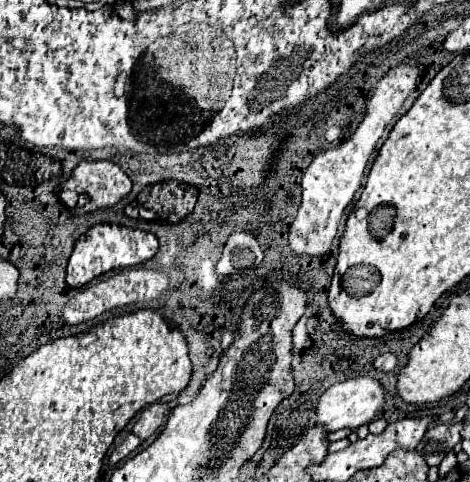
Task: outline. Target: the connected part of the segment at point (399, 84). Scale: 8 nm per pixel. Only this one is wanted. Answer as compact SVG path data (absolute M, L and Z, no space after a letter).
M398 64L396 68L386 72L370 92L366 92L366 114L360 120L356 132L334 150L320 152L306 168L302 176L302 204L290 224L290 248L296 254L322 256L330 250L330 244L338 232L340 218L362 184L362 174L376 142L382 138L386 126L392 122L392 118L398 114L412 88L416 86L420 72L418 64L412 64L412 70L406 70L406 66L410 64Z

